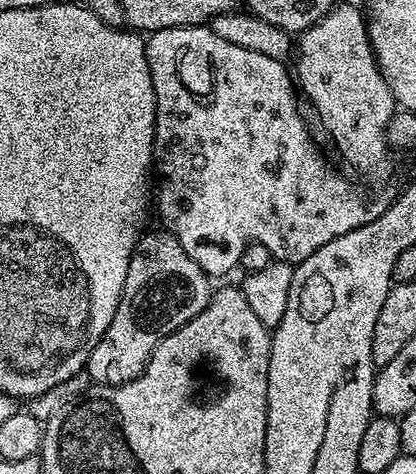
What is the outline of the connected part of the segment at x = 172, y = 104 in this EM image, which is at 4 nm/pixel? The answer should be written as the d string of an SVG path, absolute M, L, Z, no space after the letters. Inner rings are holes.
M211 25L179 26L178 28L162 28L151 31L146 38L146 56L150 66L150 80L154 84L156 97L156 123L154 124L154 140L152 141L152 165L154 167L154 210L160 213L159 225L175 236L178 244L209 276L228 274L239 267L240 257L252 242L270 248L273 259L289 264L298 264L310 256L318 248L330 244L330 240L338 240L338 236L346 236L346 232L354 232L354 228L362 228L362 224L370 224L384 211L385 203L371 202L354 183L343 178L326 159L320 155L318 147L312 143L308 135L308 126L300 115L300 106L296 103L298 90L294 85L293 75L284 67L285 63L278 58L262 56L262 52L250 52L250 48L238 48L238 44L230 44L230 40L222 40L212 31Z

